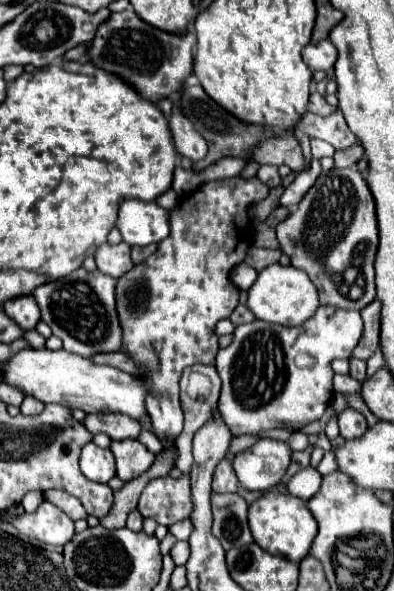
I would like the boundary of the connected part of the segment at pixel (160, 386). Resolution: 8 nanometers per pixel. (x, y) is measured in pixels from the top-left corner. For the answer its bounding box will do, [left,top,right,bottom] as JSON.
[116,178,268,438]

